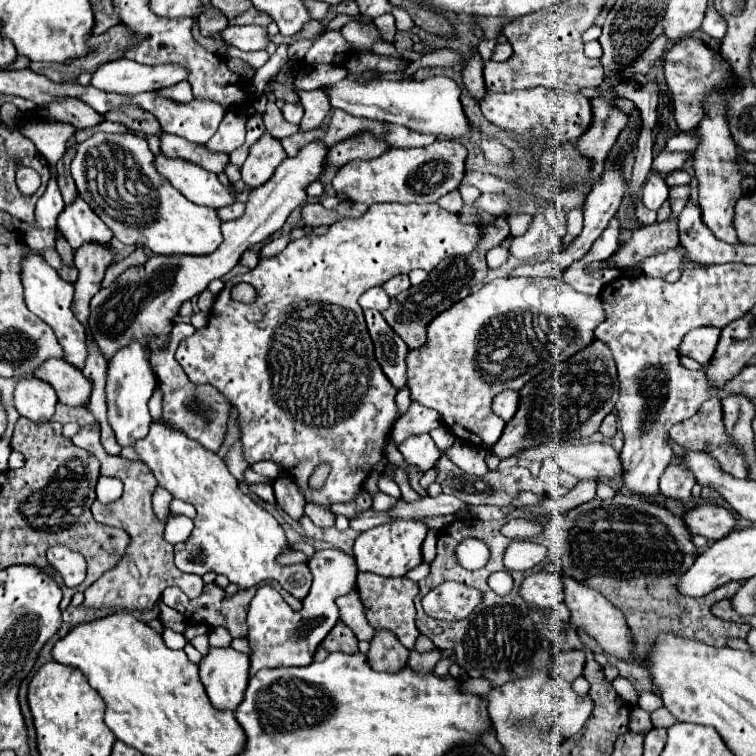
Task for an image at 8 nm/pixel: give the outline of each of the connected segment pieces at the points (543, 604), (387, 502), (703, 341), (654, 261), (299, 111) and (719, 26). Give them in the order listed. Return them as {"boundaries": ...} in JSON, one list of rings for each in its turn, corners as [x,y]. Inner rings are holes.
{"boundaries":[[[[547,571],[533,573],[533,575],[525,577],[525,581],[521,583],[521,597],[527,603],[537,605],[541,609],[557,607],[557,605],[565,603],[563,577],[547,573]]],[[[379,491],[379,493],[375,495],[375,499],[373,499],[372,509],[379,512],[385,512],[393,508],[393,503],[395,503],[393,497],[389,497],[389,495],[385,495],[385,493]]],[[[699,327],[699,329],[689,331],[681,343],[681,349],[679,349],[681,355],[691,357],[705,367],[715,353],[719,333],[721,333],[721,329],[717,329],[717,327]]],[[[663,251],[663,253],[653,253],[651,257],[641,261],[641,269],[647,277],[665,277],[669,271],[679,269],[683,263],[683,253],[681,251]]],[[[285,103],[281,107],[281,113],[283,113],[283,119],[287,119],[289,123],[299,123],[301,117],[303,117],[303,107],[301,105],[293,105],[293,103]]],[[[709,7],[705,11],[705,19],[703,19],[703,27],[701,27],[709,37],[715,39],[723,39],[725,31],[727,31],[727,23],[723,21],[723,17],[715,11],[715,7]]]]}

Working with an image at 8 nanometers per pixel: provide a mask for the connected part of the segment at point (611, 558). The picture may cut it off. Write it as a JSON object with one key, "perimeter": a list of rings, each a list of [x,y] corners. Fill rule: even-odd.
{"perimeter":[[[621,495],[611,499],[591,499],[571,515],[579,515],[575,523],[581,523],[579,537],[571,539],[571,551],[561,561],[561,573],[597,589],[617,609],[623,611],[629,629],[635,637],[635,655],[641,659],[651,651],[659,633],[675,633],[685,639],[697,639],[713,647],[723,647],[727,639],[745,639],[749,633],[747,623],[733,623],[717,619],[711,607],[719,599],[735,595],[739,581],[727,583],[723,589],[711,591],[703,599],[691,599],[677,593],[677,579],[697,559],[697,549],[691,543],[685,523],[649,499],[635,495]]]}

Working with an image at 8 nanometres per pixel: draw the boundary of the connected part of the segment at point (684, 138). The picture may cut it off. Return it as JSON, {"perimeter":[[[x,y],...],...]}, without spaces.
{"perimeter":[[[681,133],[670,138],[663,151],[694,152],[698,144],[697,136],[689,133]]]}

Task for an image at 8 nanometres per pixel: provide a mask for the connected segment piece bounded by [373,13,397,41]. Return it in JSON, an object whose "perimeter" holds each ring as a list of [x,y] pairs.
{"perimeter":[[[383,13],[383,15],[379,15],[379,17],[375,17],[373,19],[373,23],[377,25],[377,29],[391,41],[393,39],[393,35],[395,35],[395,19],[393,19],[393,15],[391,13]]]}

